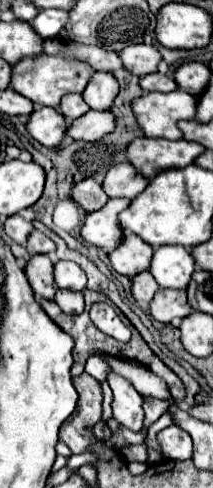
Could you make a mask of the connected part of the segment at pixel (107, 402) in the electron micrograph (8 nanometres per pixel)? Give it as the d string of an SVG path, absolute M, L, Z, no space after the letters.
M107 381L101 383L101 389L103 389L103 421L107 421L111 417L111 399L113 399L113 395L111 395L111 389L109 389Z

